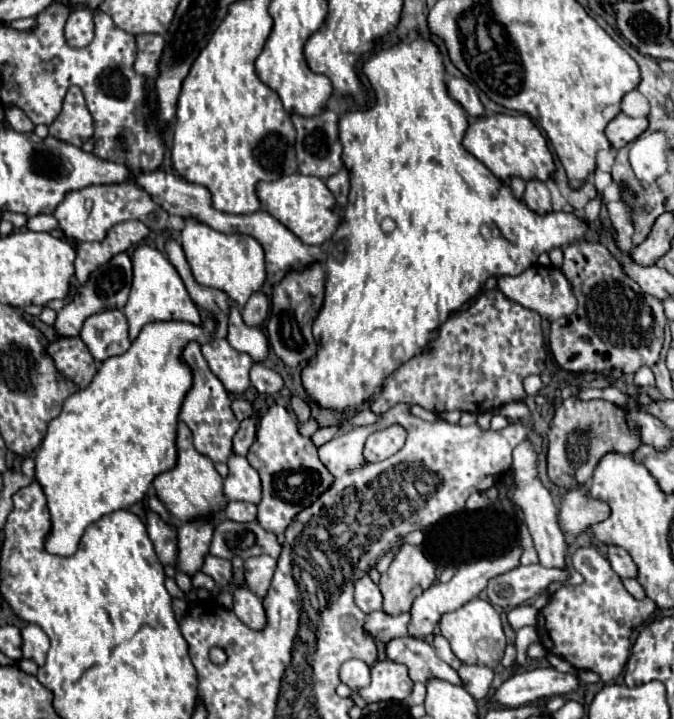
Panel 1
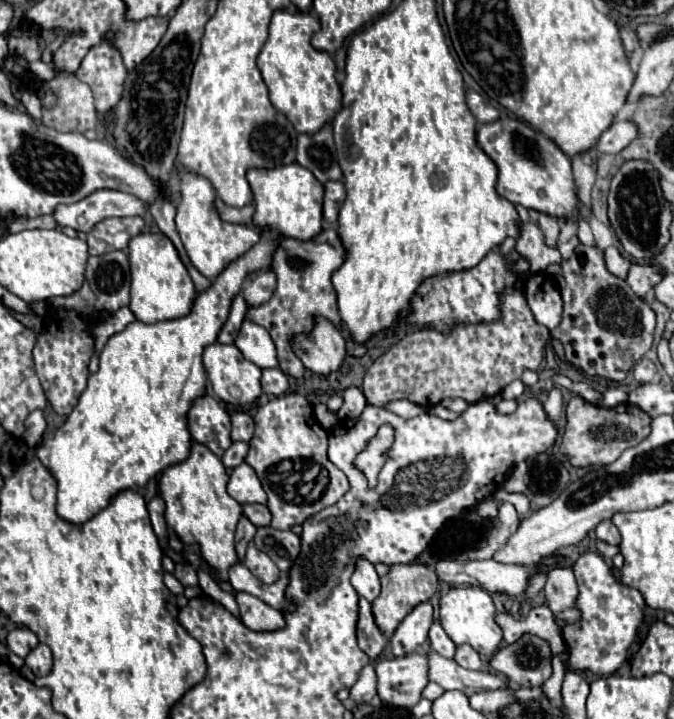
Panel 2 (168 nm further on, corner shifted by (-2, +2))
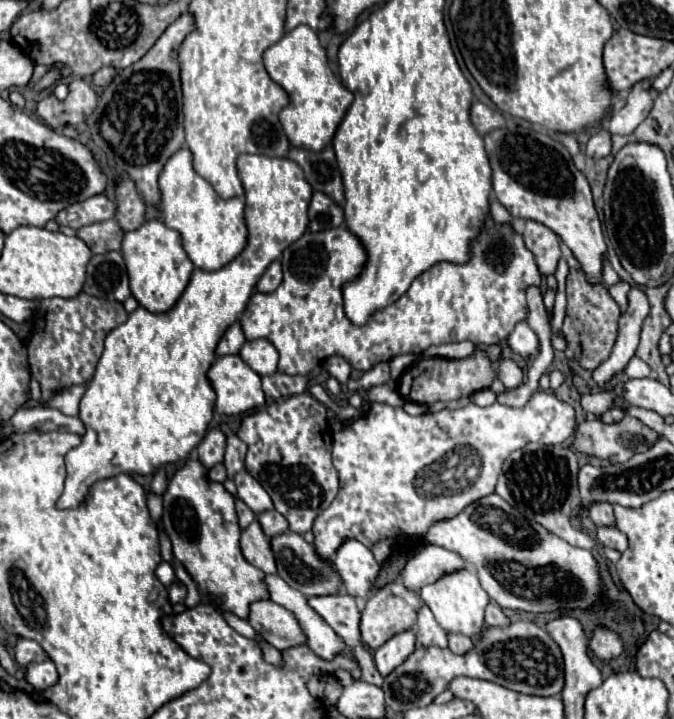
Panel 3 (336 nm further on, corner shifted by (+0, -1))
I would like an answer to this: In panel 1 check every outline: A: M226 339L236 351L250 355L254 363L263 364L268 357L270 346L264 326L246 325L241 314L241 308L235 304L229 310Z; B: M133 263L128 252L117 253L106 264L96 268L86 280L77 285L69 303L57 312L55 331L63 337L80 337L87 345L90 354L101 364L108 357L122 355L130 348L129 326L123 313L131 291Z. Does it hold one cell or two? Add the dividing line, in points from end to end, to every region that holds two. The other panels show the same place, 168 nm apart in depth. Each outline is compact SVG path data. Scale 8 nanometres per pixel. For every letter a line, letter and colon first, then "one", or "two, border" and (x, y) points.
A: one
B: two, border (122, 310), (115, 308), (104, 309), (101, 312), (92, 314), (82, 324), (79, 336)

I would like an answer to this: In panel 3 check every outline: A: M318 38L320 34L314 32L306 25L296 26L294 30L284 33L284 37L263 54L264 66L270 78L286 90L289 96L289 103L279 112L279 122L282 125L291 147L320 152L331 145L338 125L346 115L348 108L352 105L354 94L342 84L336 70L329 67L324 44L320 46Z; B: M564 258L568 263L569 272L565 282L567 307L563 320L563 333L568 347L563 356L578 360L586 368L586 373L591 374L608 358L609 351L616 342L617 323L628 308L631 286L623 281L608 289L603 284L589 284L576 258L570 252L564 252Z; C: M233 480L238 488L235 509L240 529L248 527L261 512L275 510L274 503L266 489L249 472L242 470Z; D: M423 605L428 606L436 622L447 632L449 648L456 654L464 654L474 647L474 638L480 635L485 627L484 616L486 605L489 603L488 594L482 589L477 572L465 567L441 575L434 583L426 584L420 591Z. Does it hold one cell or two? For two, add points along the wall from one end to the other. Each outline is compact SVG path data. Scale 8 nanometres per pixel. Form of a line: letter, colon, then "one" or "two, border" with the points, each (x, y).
A: one
B: two, border (607, 289), (617, 305), (620, 315)
C: two, border (236, 497), (241, 499), (256, 515)
D: two, border (447, 633), (464, 633), (473, 639)

